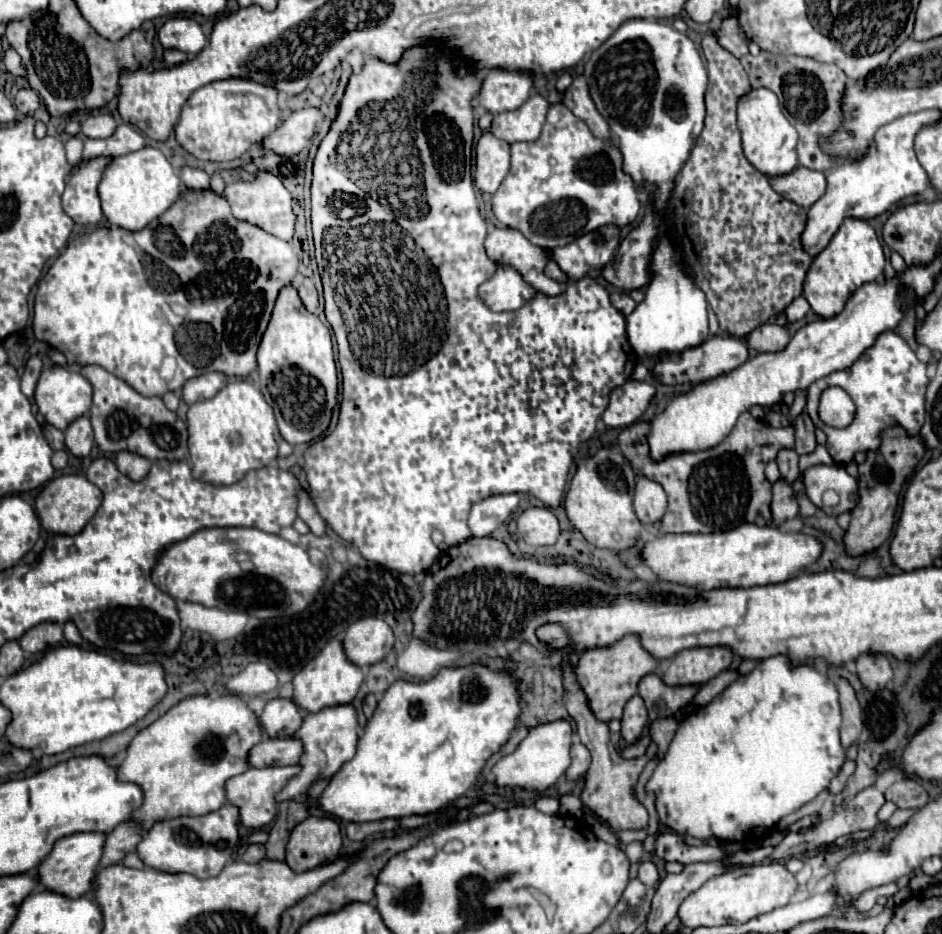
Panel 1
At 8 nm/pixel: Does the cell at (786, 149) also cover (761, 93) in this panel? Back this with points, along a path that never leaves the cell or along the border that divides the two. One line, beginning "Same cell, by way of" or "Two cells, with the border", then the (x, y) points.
Same cell, by way of (776, 153), (769, 137), (768, 111)

